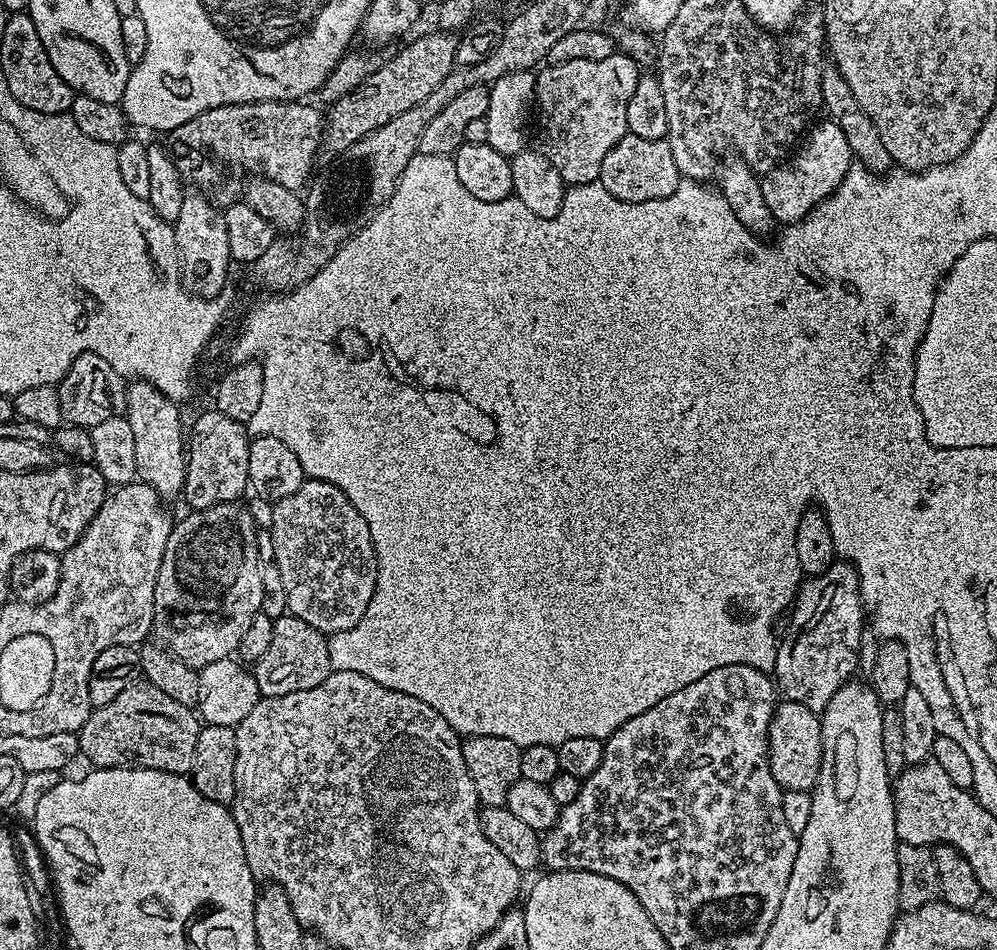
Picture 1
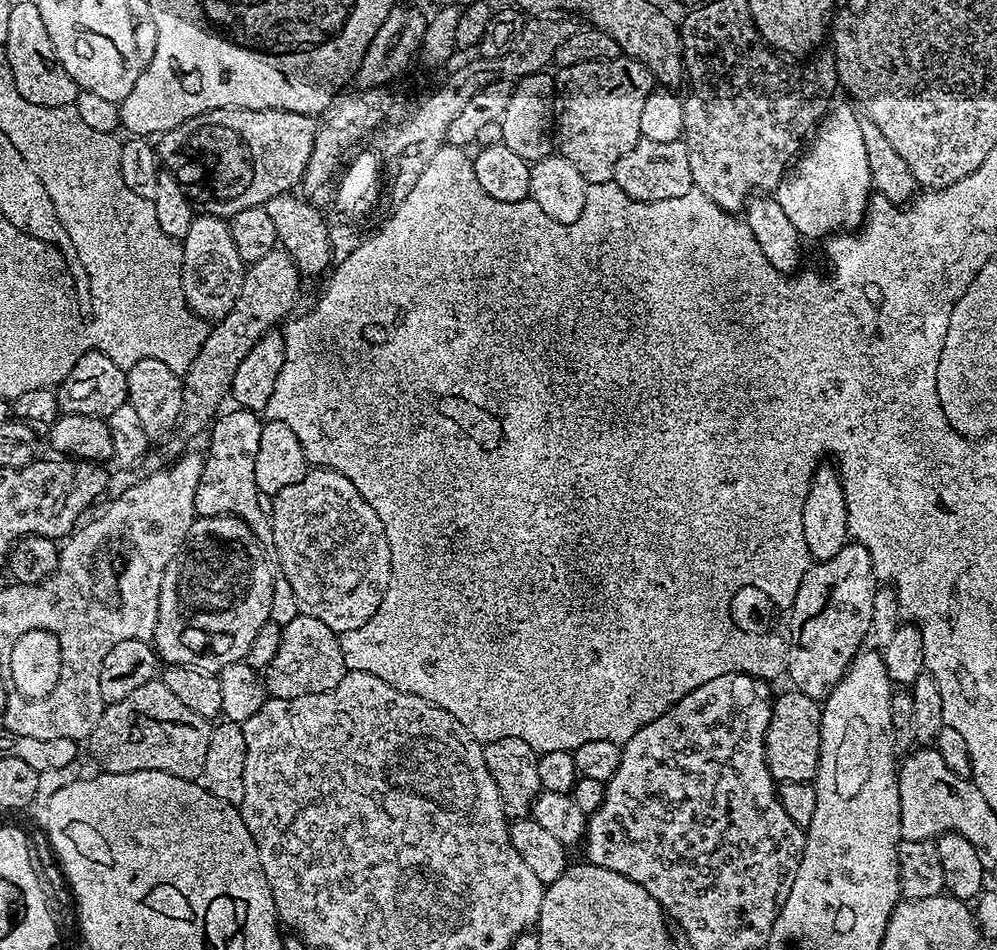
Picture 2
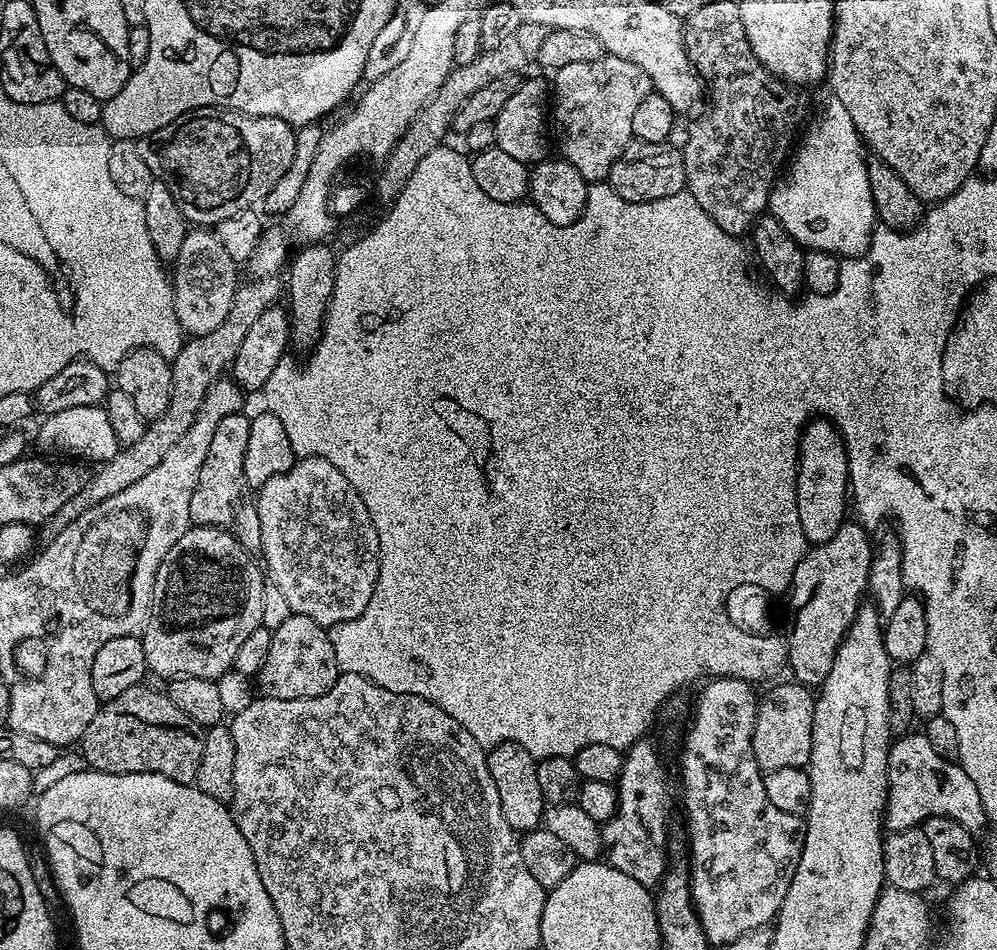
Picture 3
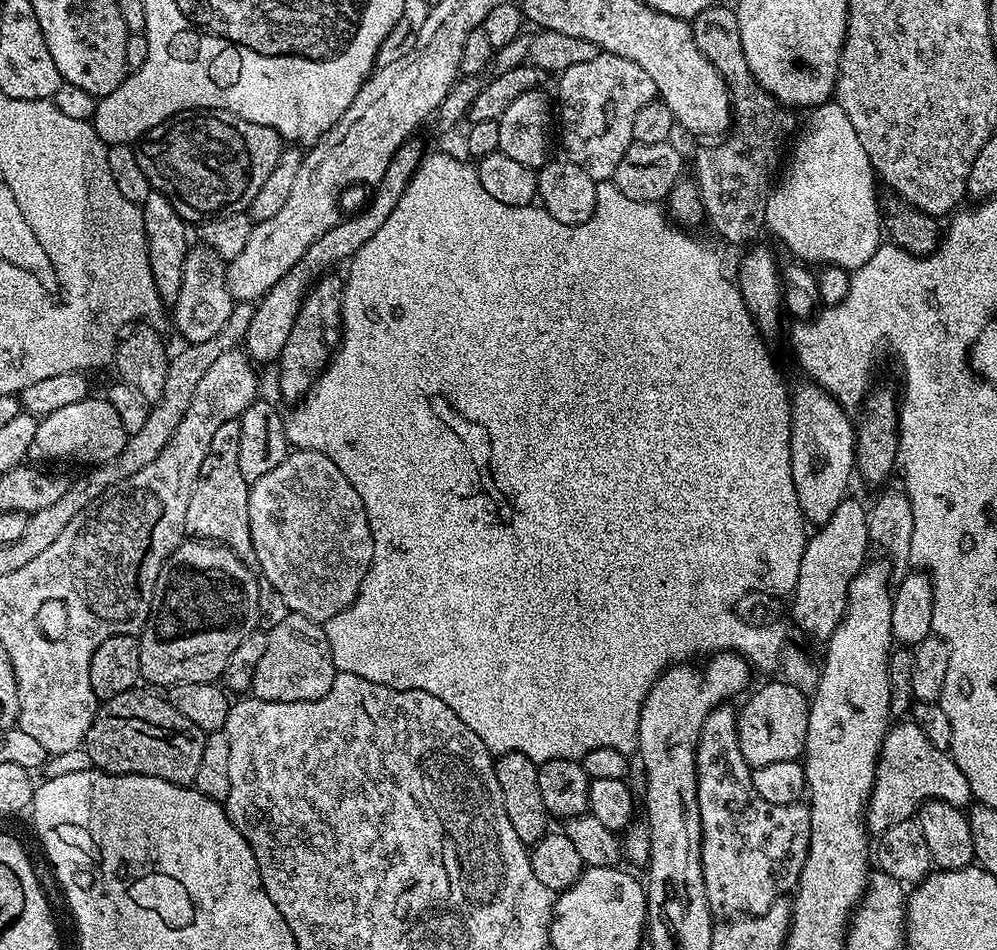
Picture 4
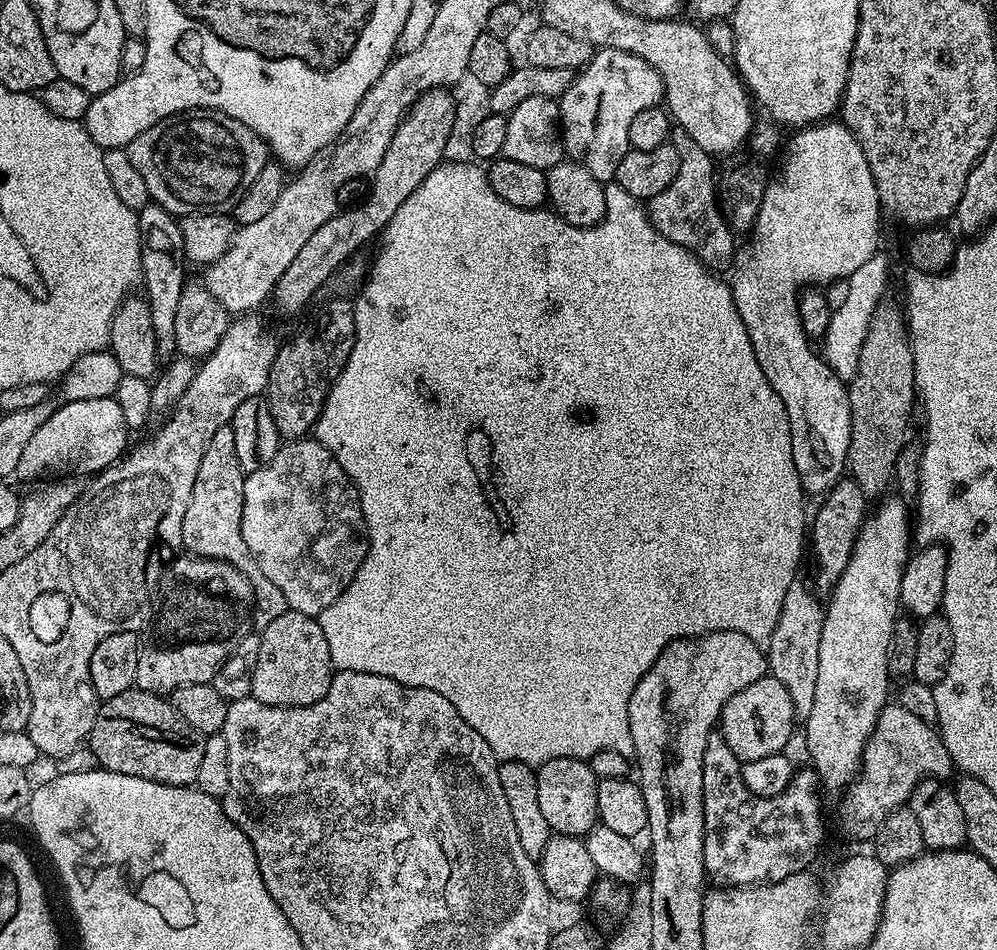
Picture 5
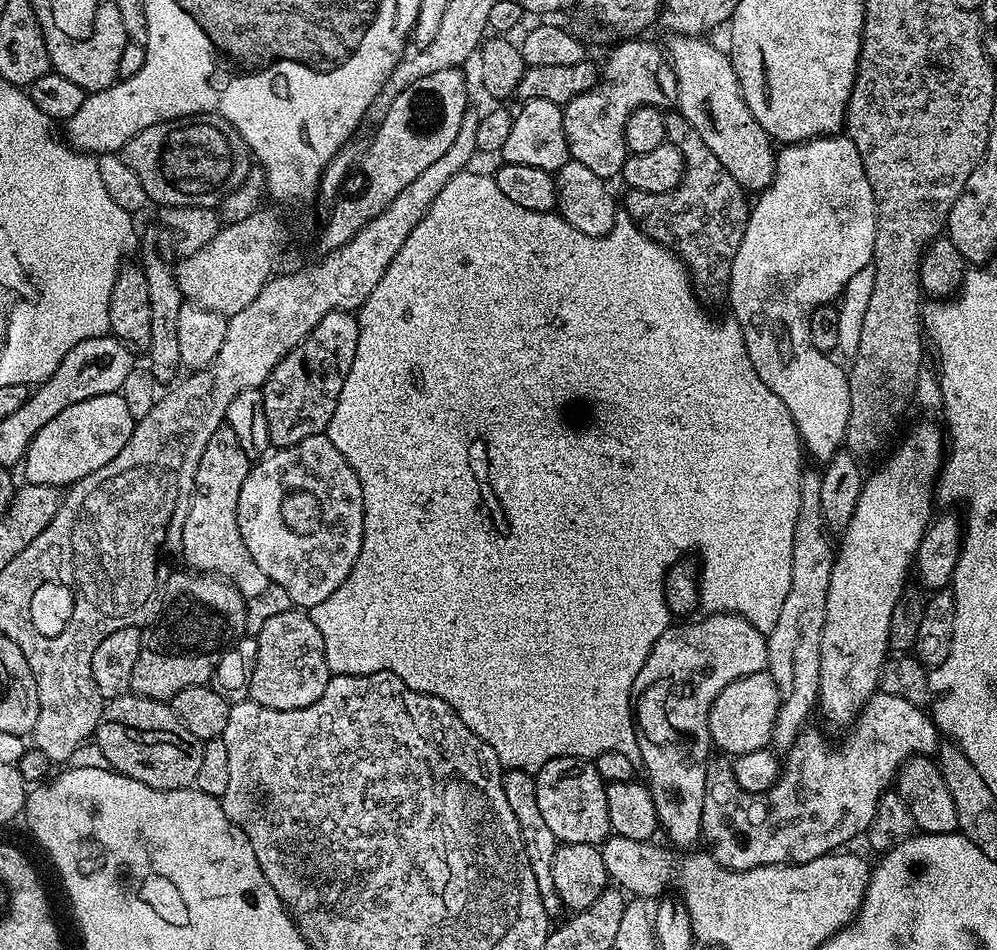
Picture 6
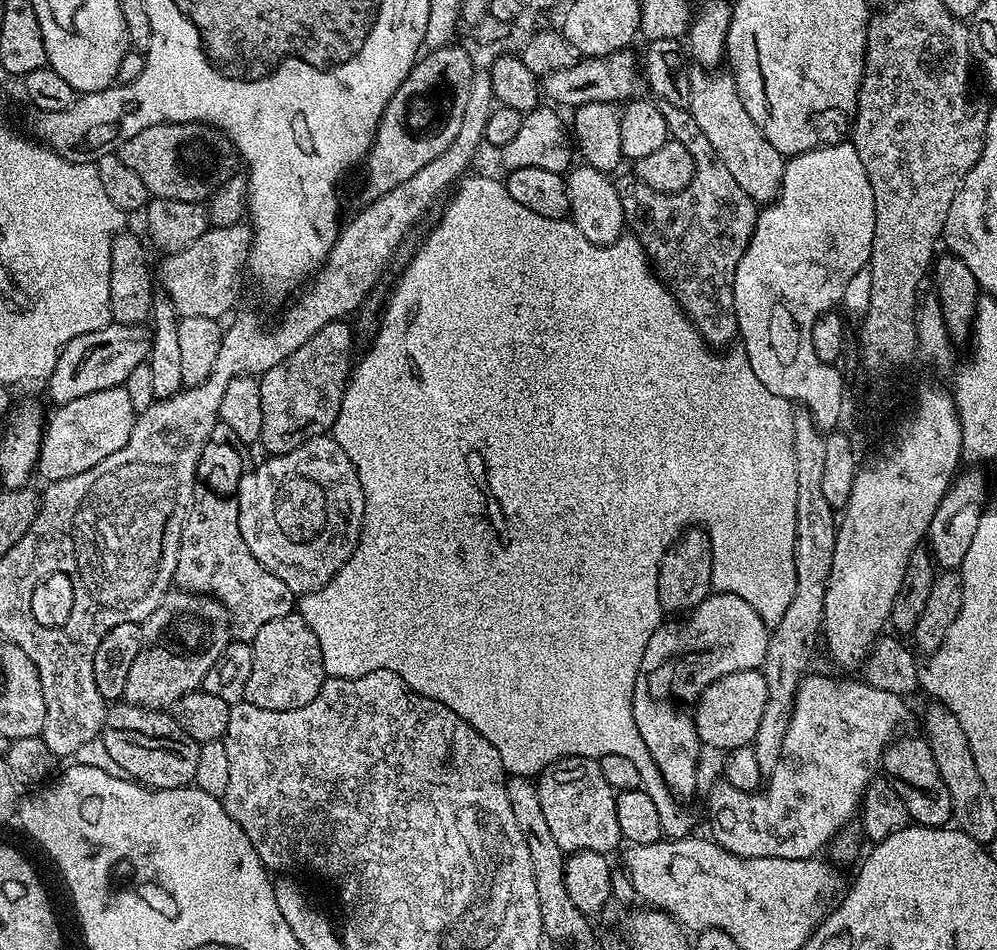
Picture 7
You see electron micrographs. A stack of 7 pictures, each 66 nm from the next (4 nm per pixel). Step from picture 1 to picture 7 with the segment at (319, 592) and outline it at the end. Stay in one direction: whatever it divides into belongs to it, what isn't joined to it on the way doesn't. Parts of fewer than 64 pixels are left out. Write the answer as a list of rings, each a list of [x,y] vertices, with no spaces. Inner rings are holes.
[[[325,434],[302,442],[298,450],[264,458],[253,472],[245,471],[236,491],[236,509],[240,537],[250,546],[250,554],[274,578],[282,578],[294,594],[303,594],[324,588],[354,554],[364,521],[364,495],[350,458],[331,435]]]

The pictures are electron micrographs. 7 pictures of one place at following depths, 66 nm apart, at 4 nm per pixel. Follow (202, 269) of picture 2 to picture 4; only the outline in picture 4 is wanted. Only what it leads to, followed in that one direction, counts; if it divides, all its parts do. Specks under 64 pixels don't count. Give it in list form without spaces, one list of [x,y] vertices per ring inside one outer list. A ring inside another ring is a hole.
[[[207,246],[189,247],[184,255],[182,266],[182,290],[178,290],[178,298],[174,305],[176,311],[176,328],[185,336],[188,344],[206,342],[214,338],[226,326],[226,318],[230,318],[234,301],[228,289],[228,274],[225,261],[220,259],[213,248]]]

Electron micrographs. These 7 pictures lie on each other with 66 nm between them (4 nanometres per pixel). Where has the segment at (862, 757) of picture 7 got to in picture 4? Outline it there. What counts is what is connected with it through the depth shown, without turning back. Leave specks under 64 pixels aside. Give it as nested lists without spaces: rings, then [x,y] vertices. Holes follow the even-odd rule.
[[[723,704],[712,709],[696,747],[696,800],[699,803],[701,826],[702,878],[708,906],[713,913],[732,912],[728,914],[760,916],[775,900],[791,893],[800,883],[800,871],[808,853],[810,814],[807,803],[768,802],[754,789],[752,769],[742,758],[738,746],[736,712],[729,706]],[[896,722],[884,734],[880,757],[876,759],[876,777],[866,805],[866,828],[879,838],[890,826],[913,819],[921,804],[927,800],[941,800],[955,808],[964,808],[973,799],[966,774],[958,770],[945,749],[934,746],[915,722]]]

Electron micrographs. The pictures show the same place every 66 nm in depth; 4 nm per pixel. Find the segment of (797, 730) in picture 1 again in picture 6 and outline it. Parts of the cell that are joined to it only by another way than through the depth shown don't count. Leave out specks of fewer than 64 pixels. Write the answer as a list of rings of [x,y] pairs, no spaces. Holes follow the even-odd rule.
[[[767,670],[749,676],[740,676],[734,682],[730,682],[730,686],[726,686],[722,694],[718,694],[708,715],[708,729],[712,735],[713,745],[721,753],[732,758],[750,754],[750,750],[769,747],[772,742],[774,722],[778,718],[779,705],[778,686]]]

